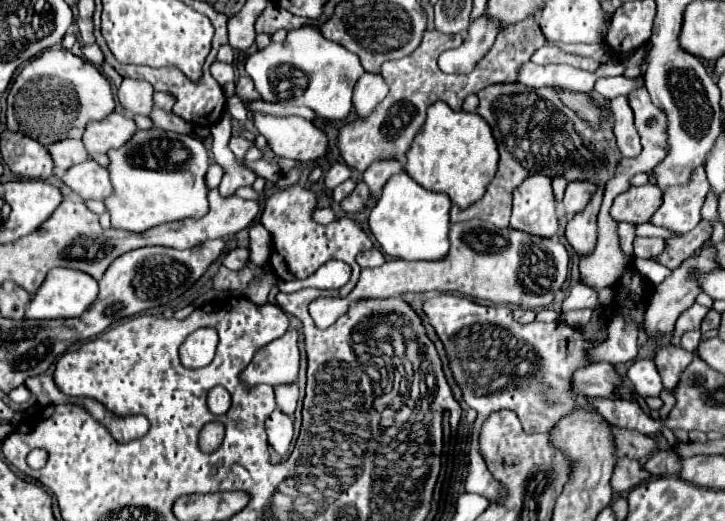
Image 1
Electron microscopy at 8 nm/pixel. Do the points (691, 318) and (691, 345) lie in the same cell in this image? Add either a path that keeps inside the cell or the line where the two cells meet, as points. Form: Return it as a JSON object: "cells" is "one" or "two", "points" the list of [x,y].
{"cells":"two","points":[[680,345],[680,341],[684,333],[688,331],[700,330]]}

